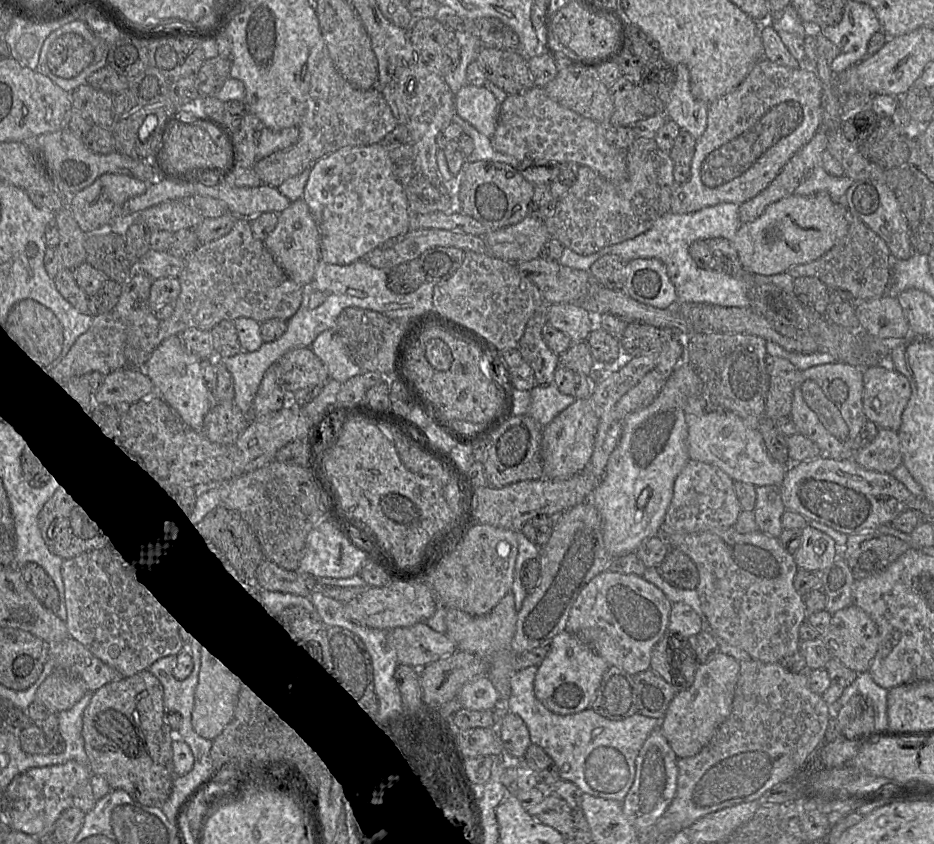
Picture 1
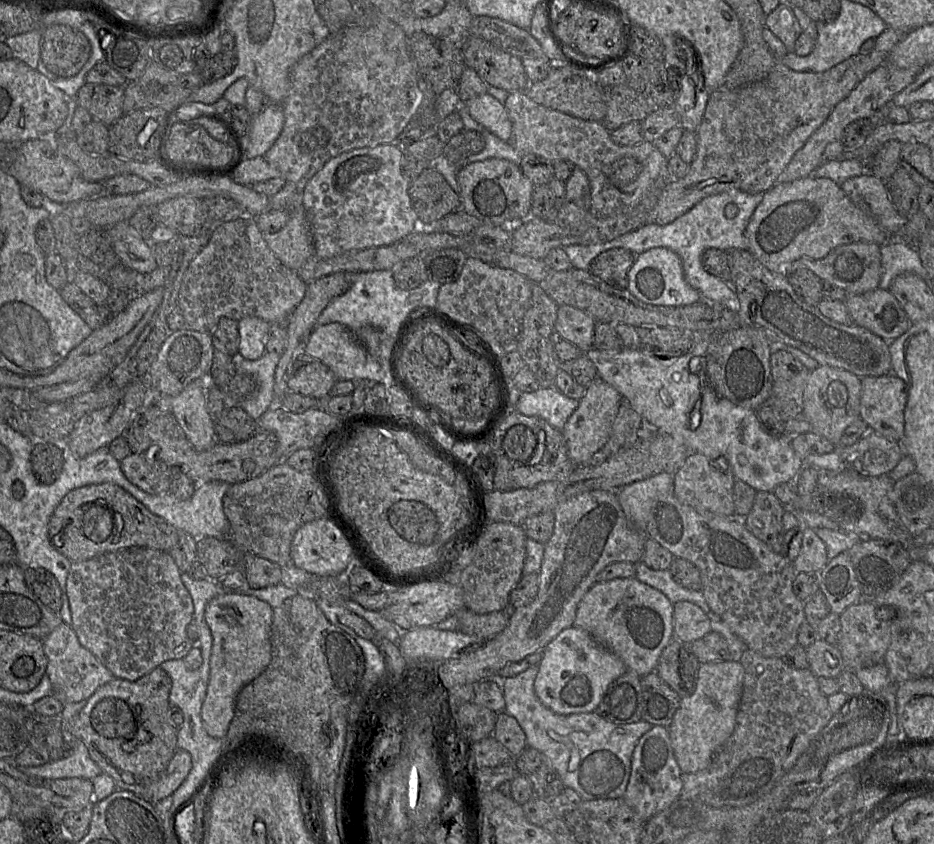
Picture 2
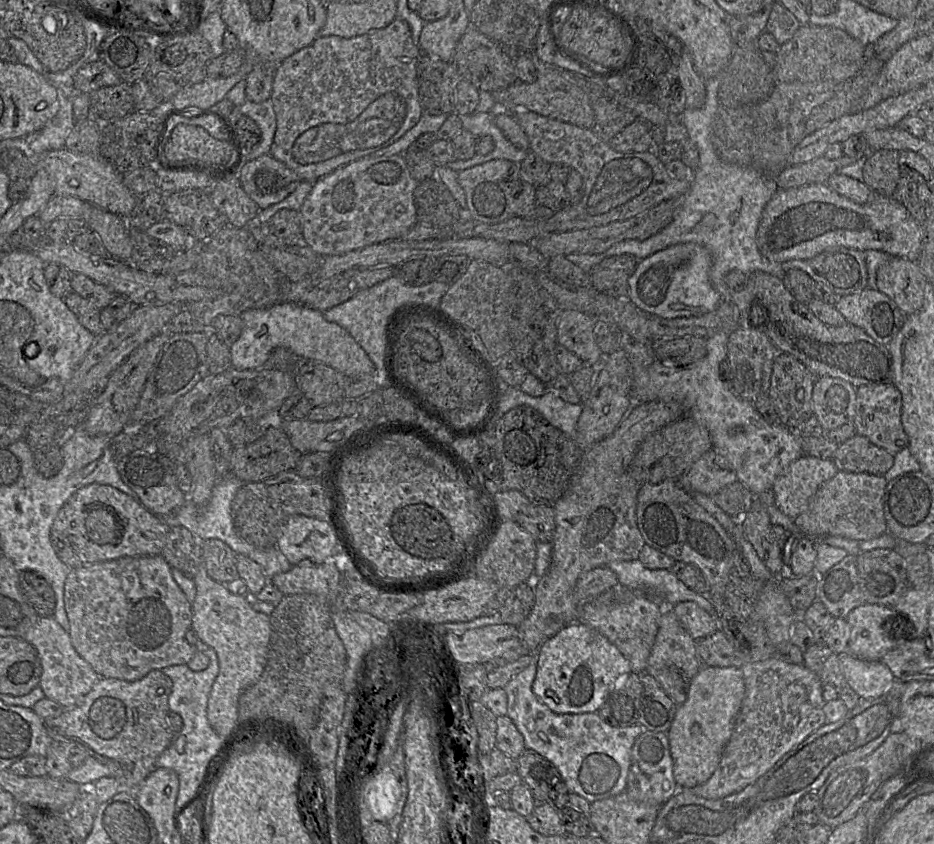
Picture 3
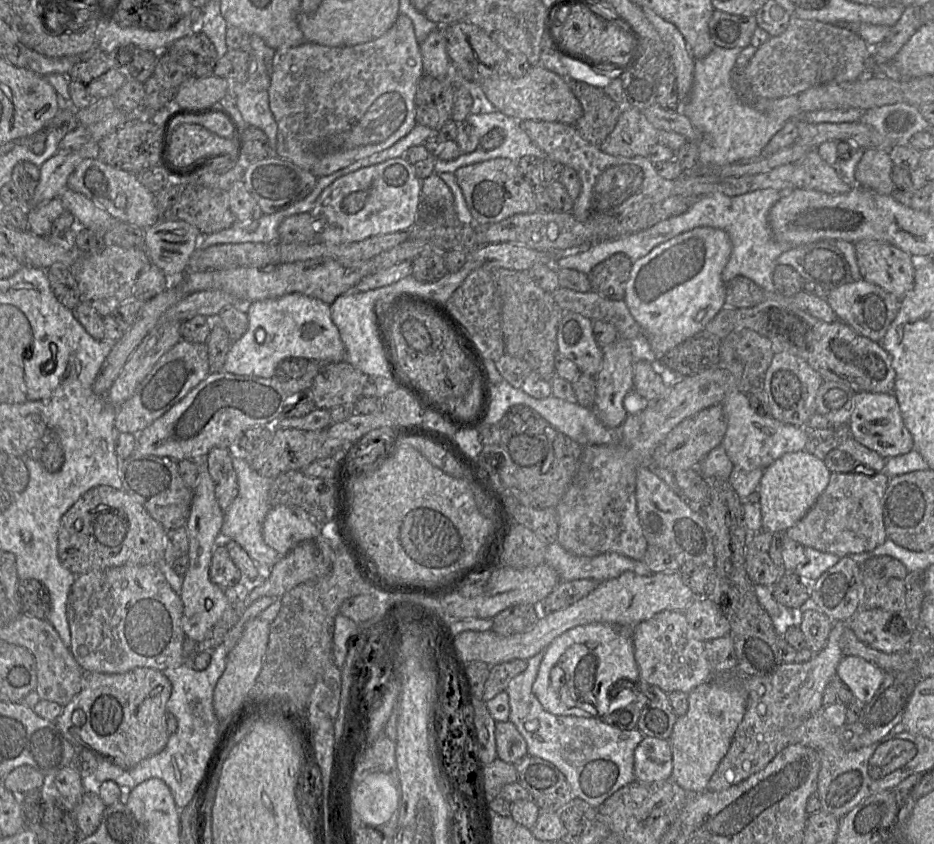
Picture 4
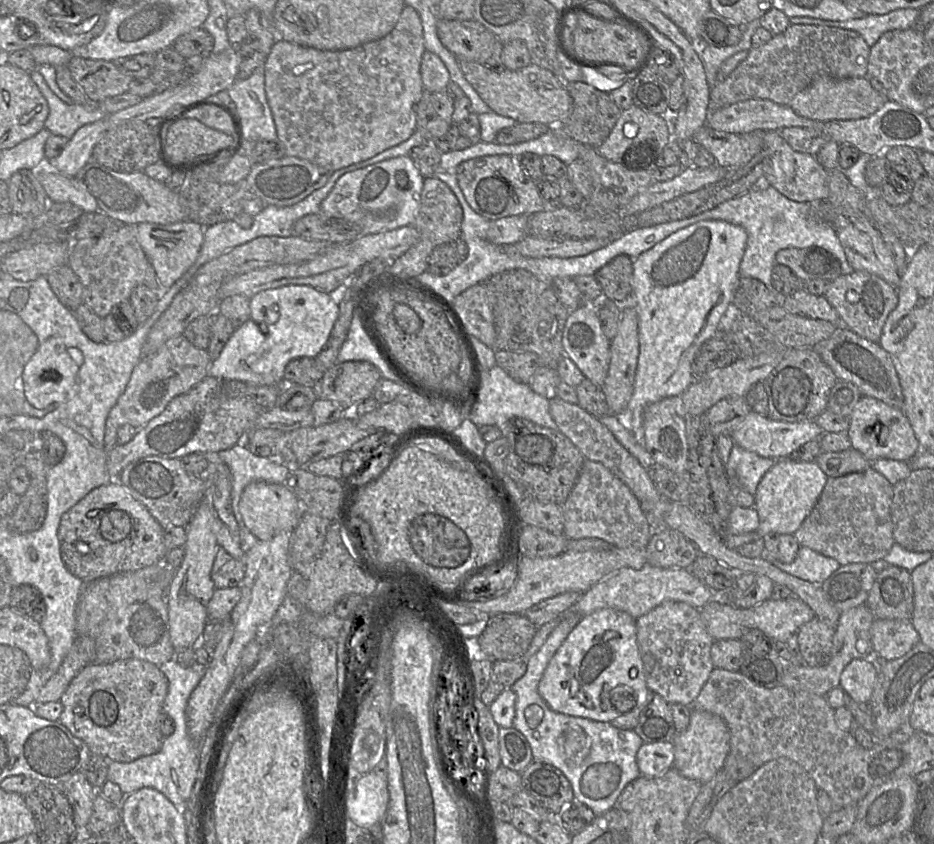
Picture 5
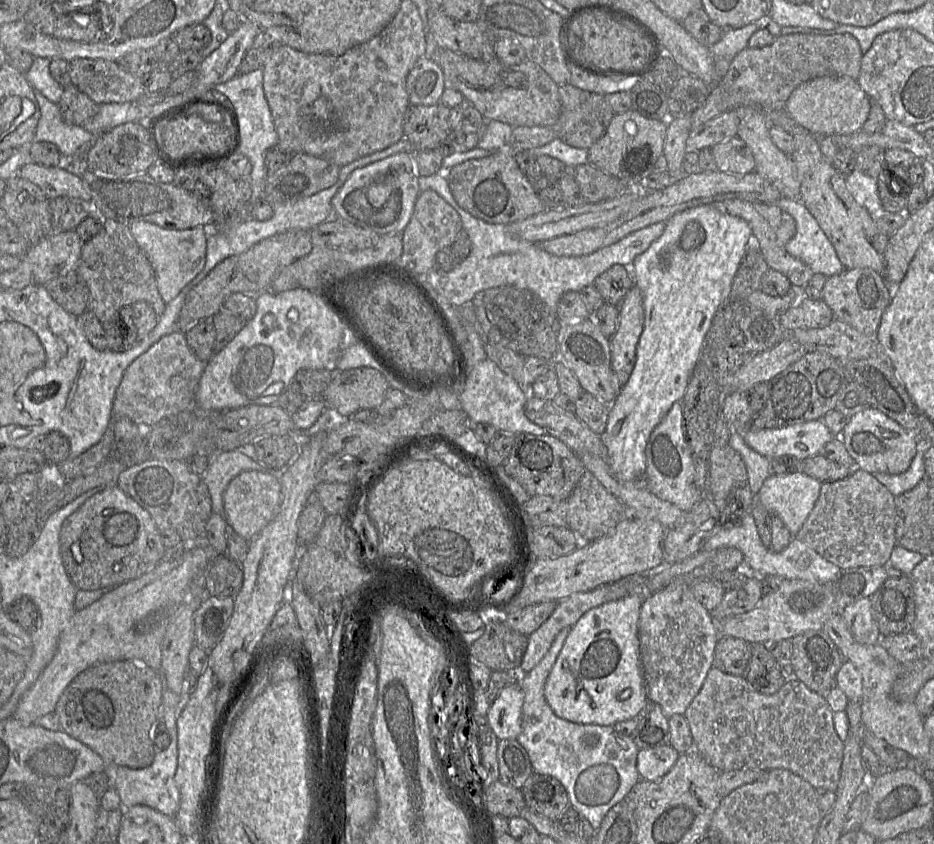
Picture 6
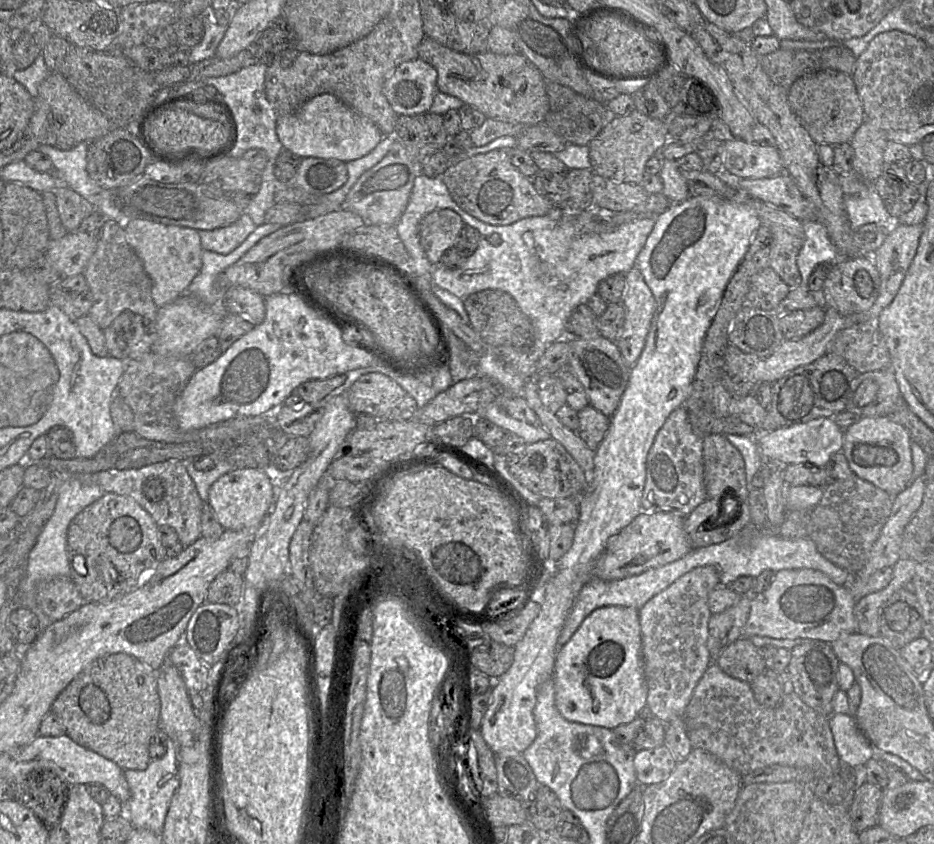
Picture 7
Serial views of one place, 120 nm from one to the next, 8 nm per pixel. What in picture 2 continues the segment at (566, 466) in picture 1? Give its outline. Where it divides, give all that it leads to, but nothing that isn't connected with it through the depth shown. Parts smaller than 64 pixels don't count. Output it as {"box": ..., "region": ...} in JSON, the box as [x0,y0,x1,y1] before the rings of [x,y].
{"box":[561,377,623,466],"region":[[[599,377],[586,387],[578,407],[561,430],[569,457],[575,466],[586,465],[600,457],[600,451],[610,436],[613,422],[623,399],[614,387]]]}

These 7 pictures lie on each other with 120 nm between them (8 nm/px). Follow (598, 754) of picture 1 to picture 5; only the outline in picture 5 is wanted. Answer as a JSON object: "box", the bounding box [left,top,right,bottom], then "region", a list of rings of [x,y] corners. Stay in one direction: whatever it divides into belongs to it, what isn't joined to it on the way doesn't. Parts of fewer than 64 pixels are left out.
{"box":[510,611,644,816],"region":[[[565,611],[560,619],[537,627],[525,653],[527,670],[510,689],[516,694],[513,727],[529,742],[533,761],[548,763],[559,769],[572,785],[574,802],[587,806],[597,816],[615,808],[626,786],[641,776],[637,753],[644,742],[634,730],[622,730],[610,722],[556,712],[538,692],[538,684],[550,659],[583,616]]]}

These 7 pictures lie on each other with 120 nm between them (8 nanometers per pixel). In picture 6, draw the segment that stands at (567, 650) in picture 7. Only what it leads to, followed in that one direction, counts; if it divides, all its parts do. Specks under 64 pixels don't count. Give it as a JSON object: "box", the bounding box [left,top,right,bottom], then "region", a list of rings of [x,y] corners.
{"box":[544,548,717,726],"region":[[[703,548],[695,555],[674,564],[664,564],[654,573],[646,573],[644,596],[630,593],[627,596],[605,602],[586,611],[572,626],[544,685],[548,705],[560,718],[578,724],[613,726],[618,722],[638,716],[647,704],[647,688],[643,676],[638,621],[645,598],[669,585],[678,577],[696,574],[703,564],[714,557],[717,551]]]}

